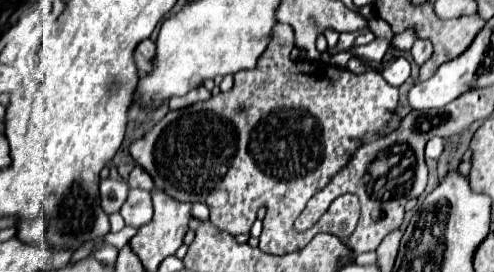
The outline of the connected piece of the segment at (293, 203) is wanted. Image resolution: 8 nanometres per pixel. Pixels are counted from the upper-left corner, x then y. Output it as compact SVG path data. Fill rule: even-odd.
M277 24L273 28L273 38L257 66L253 70L237 72L235 84L229 92L219 92L205 102L197 102L177 112L167 112L167 116L161 118L145 136L129 146L131 158L153 178L155 188L179 202L207 204L211 222L233 236L247 234L257 218L259 206L267 206L259 250L273 256L283 256L303 248L319 232L333 234L347 244L361 212L355 194L339 196L330 204L325 216L305 232L297 232L293 222L303 212L311 194L323 190L329 180L349 164L355 150L363 144L365 134L391 134L401 122L401 118L397 118L397 88L389 86L383 76L373 70L353 74L347 68L323 62L293 62L289 54L283 54L283 28L287 26Z

